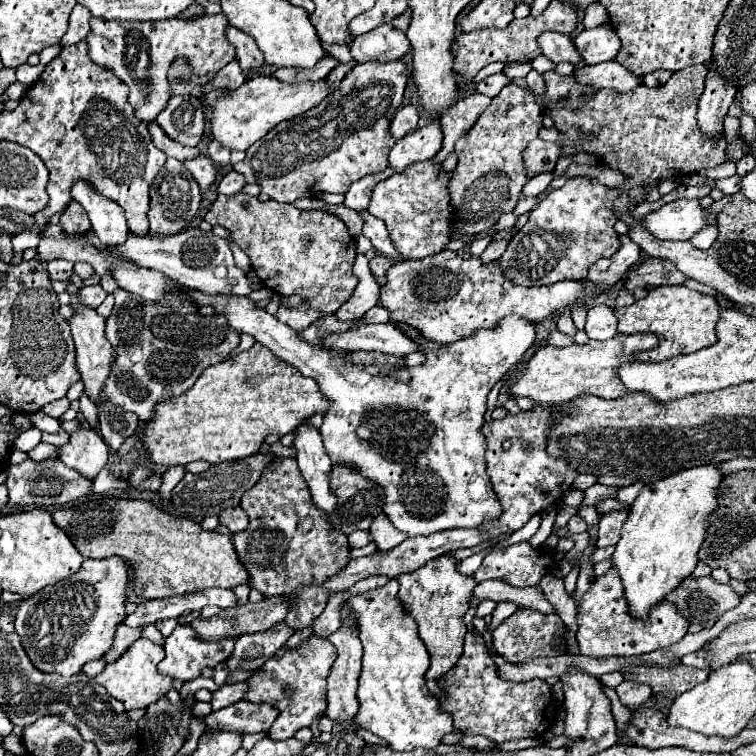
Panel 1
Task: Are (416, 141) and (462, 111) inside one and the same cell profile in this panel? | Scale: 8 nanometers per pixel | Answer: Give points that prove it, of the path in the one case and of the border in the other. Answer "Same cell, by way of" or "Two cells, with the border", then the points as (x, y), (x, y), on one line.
Two cells, with the border (434, 158), (440, 152), (444, 138), (444, 134), (443, 132), (441, 132), (440, 118), (438, 116)

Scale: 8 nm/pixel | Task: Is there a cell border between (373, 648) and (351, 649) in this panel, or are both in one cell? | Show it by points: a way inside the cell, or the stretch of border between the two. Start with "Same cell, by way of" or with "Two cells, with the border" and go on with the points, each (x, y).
Two cells, with the border (342, 623), (351, 617), (354, 618), (358, 628), (357, 638), (360, 638), (362, 644), (363, 655), (357, 688), (357, 698), (360, 704)

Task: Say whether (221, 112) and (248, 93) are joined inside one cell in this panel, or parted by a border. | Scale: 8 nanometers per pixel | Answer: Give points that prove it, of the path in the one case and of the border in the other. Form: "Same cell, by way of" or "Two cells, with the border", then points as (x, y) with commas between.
Same cell, by way of (234, 102)

